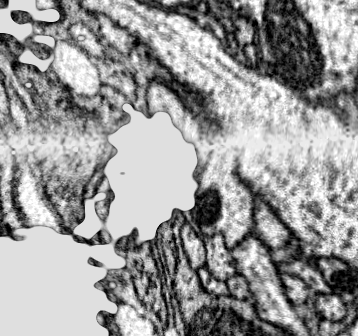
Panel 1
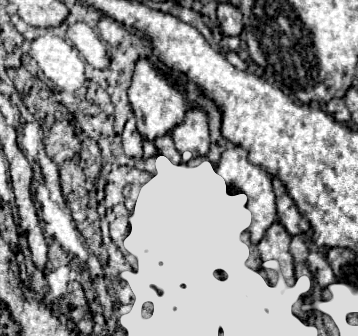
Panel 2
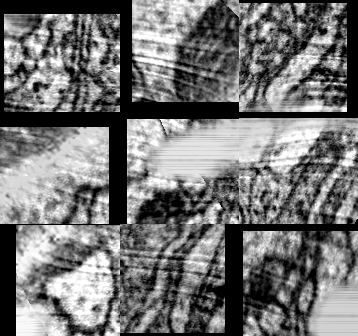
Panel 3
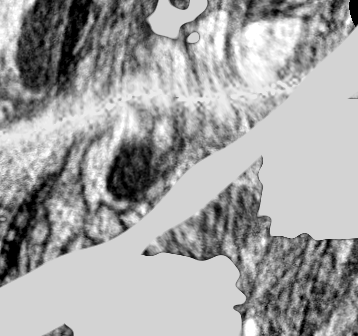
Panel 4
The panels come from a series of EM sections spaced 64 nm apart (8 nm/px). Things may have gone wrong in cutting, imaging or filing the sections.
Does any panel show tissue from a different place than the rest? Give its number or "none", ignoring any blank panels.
none

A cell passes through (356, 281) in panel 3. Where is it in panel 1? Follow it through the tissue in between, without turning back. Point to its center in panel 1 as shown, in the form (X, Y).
(219, 263)

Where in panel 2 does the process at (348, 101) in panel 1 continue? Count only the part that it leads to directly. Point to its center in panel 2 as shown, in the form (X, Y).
(337, 109)

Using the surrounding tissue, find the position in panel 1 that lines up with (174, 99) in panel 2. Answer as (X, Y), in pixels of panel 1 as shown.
(191, 107)

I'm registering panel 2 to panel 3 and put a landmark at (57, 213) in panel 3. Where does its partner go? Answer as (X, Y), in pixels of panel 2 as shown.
(306, 196)

